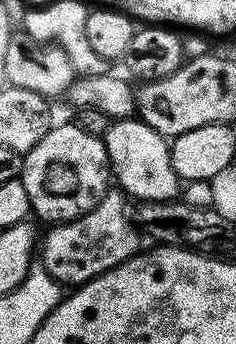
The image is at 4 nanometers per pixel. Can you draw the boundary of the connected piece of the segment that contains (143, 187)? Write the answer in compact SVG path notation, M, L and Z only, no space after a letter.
M130 117L112 120L104 140L112 178L130 200L165 203L169 199L178 198L179 180L171 165L170 140L166 136L151 129L151 125L139 117Z

